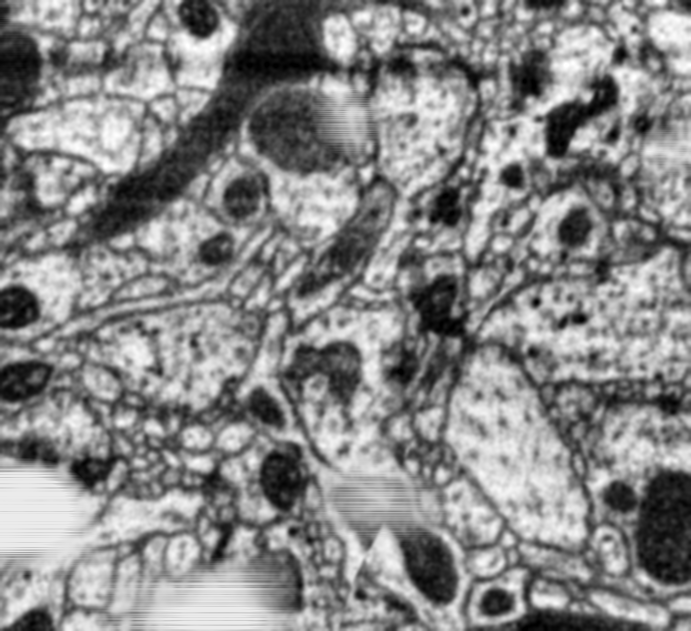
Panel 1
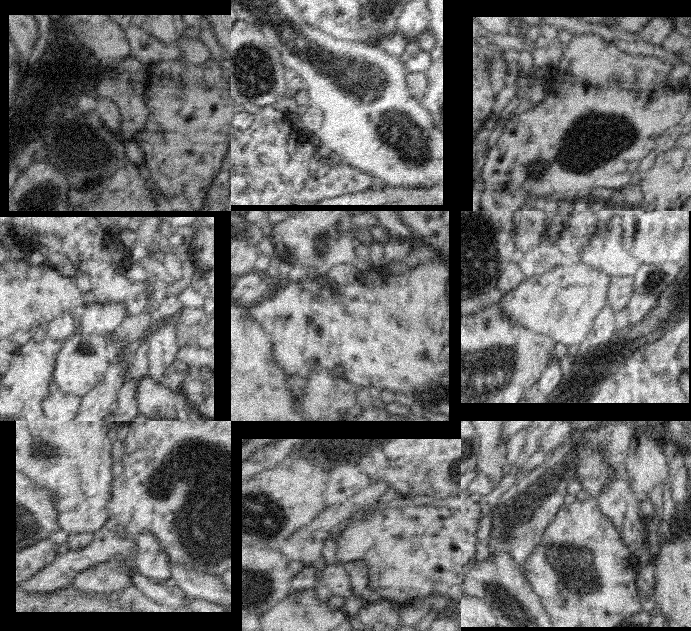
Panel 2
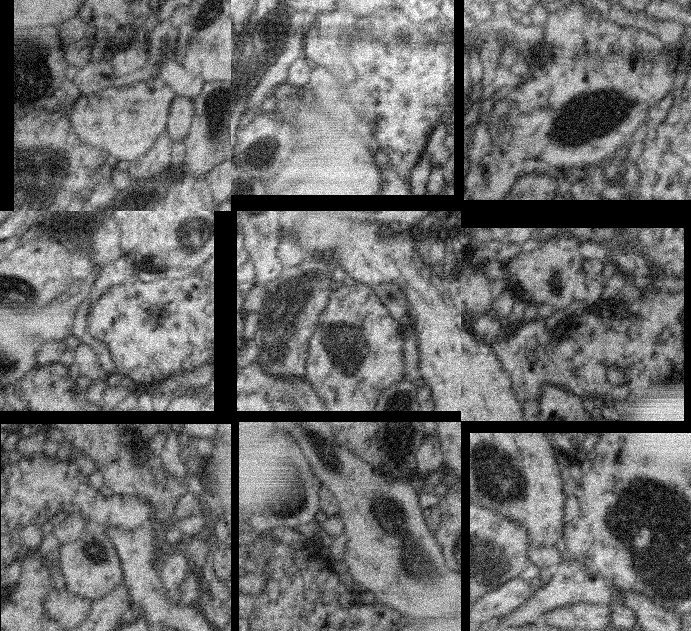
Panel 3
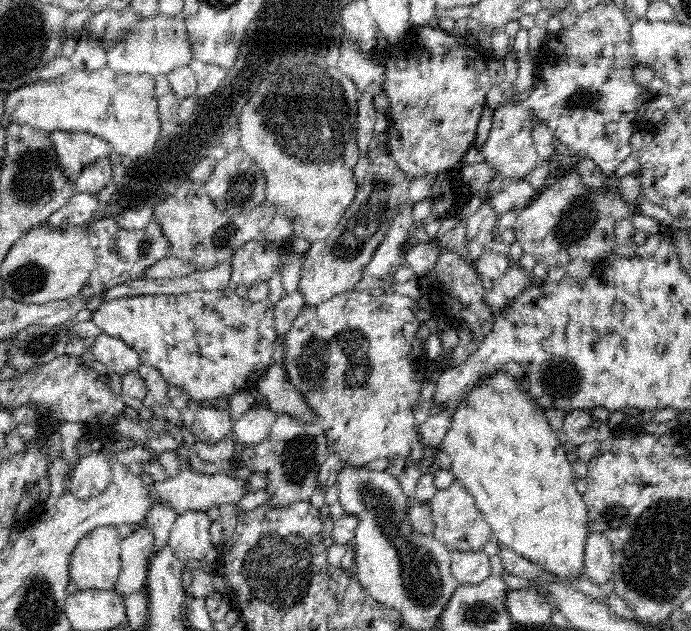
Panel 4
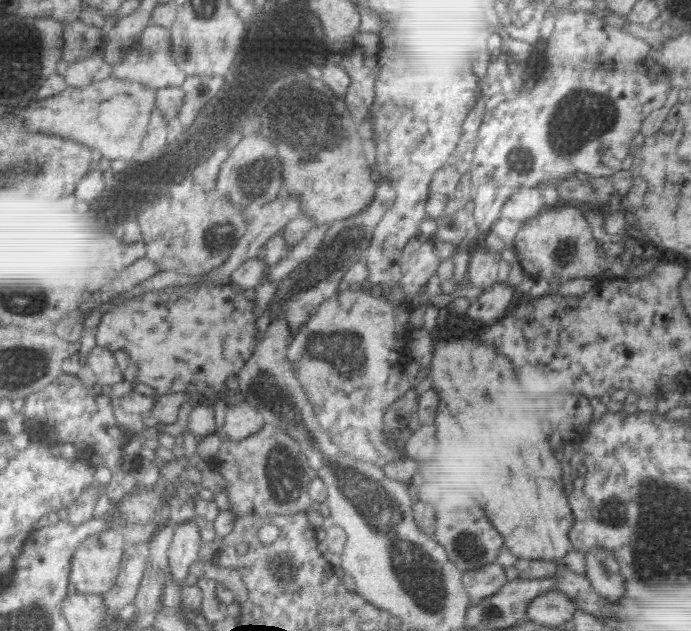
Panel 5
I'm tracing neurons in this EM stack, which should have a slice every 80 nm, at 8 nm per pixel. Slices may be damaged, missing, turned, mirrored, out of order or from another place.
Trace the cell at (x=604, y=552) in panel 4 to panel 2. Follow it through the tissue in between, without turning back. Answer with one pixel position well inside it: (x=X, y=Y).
(x=152, y=562)

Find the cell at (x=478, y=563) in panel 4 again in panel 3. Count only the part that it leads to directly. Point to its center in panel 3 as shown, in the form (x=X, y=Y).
(x=497, y=605)

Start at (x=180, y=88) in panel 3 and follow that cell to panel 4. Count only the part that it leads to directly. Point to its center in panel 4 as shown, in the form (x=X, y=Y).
(x=159, y=45)

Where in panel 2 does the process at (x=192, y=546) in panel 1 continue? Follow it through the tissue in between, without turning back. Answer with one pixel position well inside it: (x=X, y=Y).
(x=163, y=349)

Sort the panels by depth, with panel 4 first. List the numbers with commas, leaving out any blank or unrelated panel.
4, 1, 5, 2, 3

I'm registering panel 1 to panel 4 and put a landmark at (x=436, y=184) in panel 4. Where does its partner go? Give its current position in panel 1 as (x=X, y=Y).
(x=433, y=199)

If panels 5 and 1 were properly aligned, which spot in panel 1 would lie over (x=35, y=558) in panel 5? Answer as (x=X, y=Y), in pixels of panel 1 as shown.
(x=28, y=574)

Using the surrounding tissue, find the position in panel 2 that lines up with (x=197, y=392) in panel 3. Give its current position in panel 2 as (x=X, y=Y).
(x=455, y=615)

